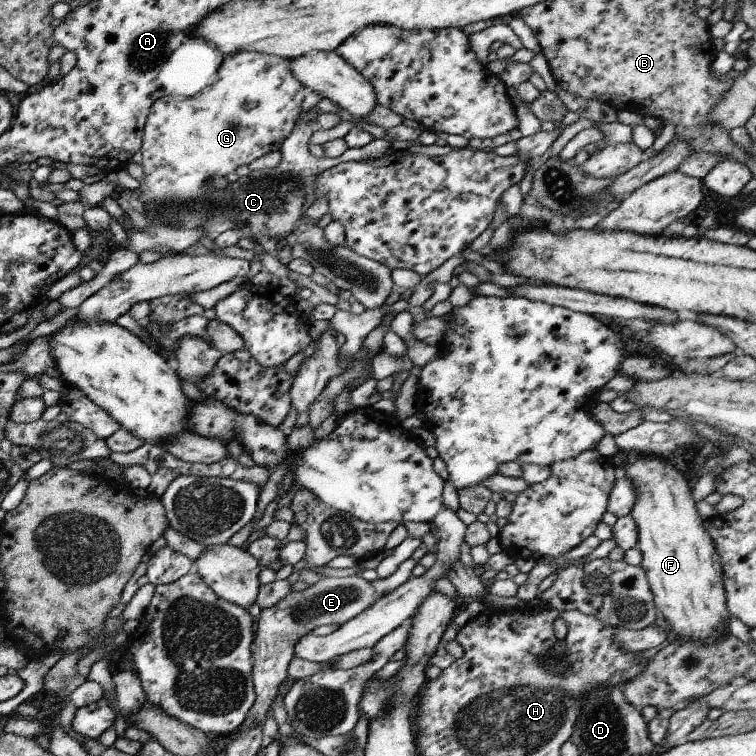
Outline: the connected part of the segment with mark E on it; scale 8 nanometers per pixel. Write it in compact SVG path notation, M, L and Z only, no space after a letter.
M356 575L348 577L322 577L304 589L289 591L281 600L269 608L259 611L257 629L252 636L254 650L252 658L251 678L254 688L254 703L246 712L243 722L237 732L250 730L253 727L261 729L265 722L265 713L287 674L287 664L294 657L294 644L315 627L323 625L341 626L354 616L362 613L378 599L371 583Z

